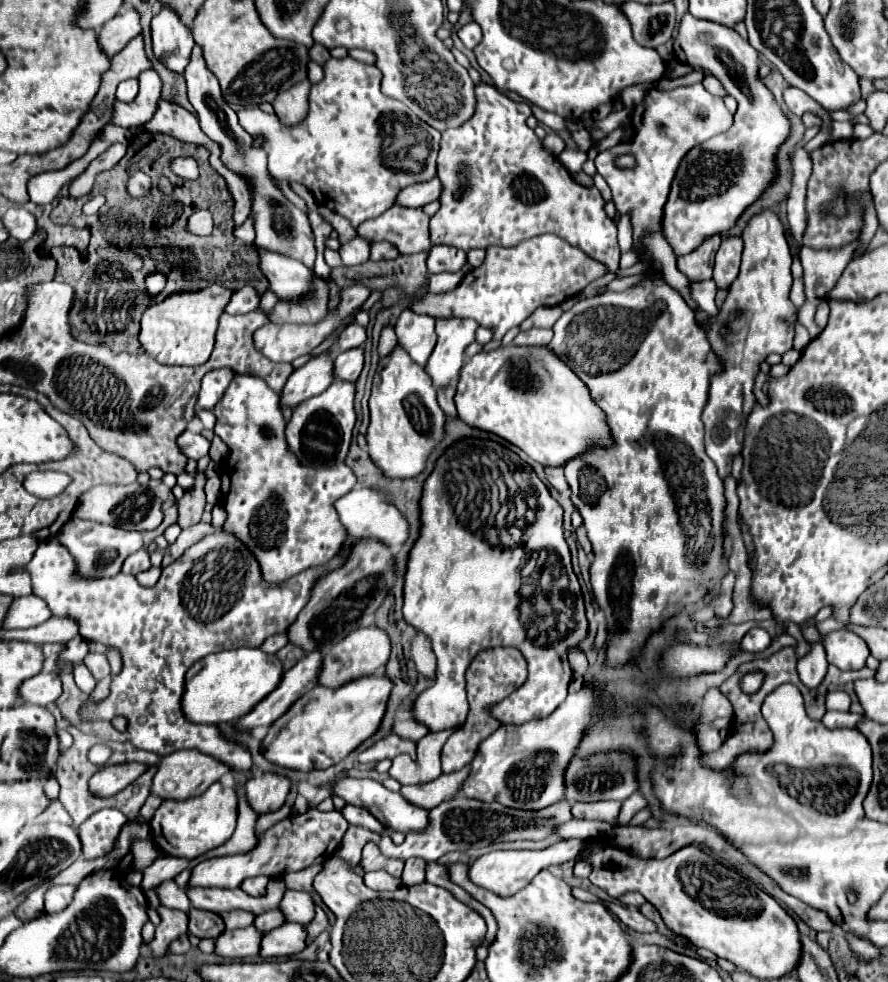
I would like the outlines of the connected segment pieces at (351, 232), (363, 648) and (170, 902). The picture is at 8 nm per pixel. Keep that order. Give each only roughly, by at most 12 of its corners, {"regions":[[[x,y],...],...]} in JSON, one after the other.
{"regions":[[[320,205],[318,212],[339,233],[341,243],[357,234],[346,218]],[[359,628],[335,644],[317,684],[339,688],[389,660],[389,636]],[[163,880],[155,892],[163,906],[191,910],[185,888]]]}

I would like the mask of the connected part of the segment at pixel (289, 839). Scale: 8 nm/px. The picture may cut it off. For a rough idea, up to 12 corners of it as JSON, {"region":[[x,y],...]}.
{"region":[[337,810],[293,814],[255,850],[199,862],[187,888],[237,888],[283,876],[337,852]]}

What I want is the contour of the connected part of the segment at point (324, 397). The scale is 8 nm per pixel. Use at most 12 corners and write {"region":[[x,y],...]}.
{"region":[[335,380],[285,428],[301,464],[345,460],[355,384]]}

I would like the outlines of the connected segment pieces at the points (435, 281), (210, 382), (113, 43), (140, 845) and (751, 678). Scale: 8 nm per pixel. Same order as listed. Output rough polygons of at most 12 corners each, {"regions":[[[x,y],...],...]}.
{"regions":[[[461,271],[433,274],[431,292],[451,292],[461,283]],[[231,368],[203,376],[199,408],[211,410],[233,378]],[[133,8],[105,22],[97,32],[109,58],[141,34]],[[151,840],[133,844],[135,870],[151,866],[161,852]],[[749,672],[741,678],[743,692],[755,692],[761,686],[761,672]]]}

